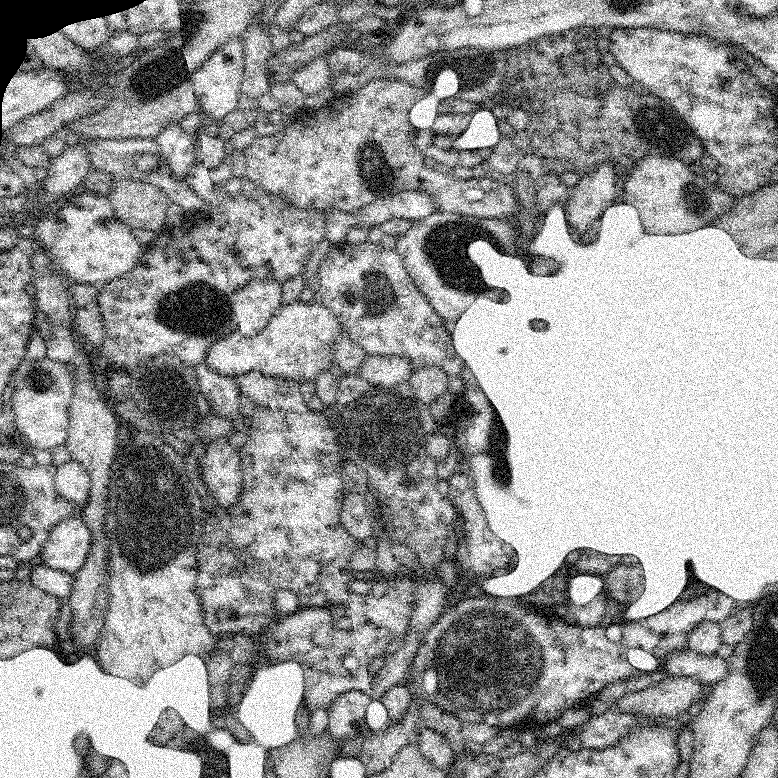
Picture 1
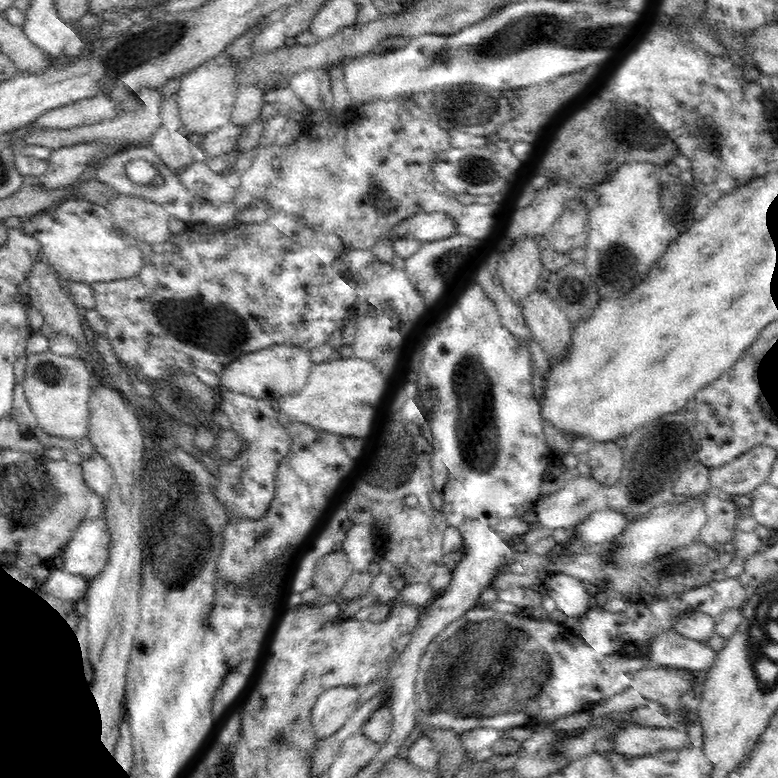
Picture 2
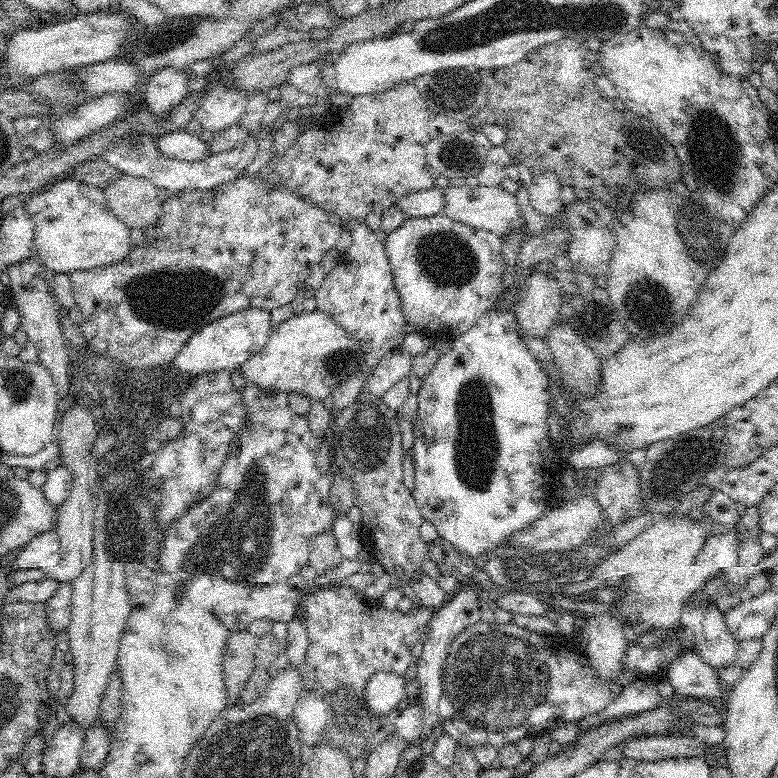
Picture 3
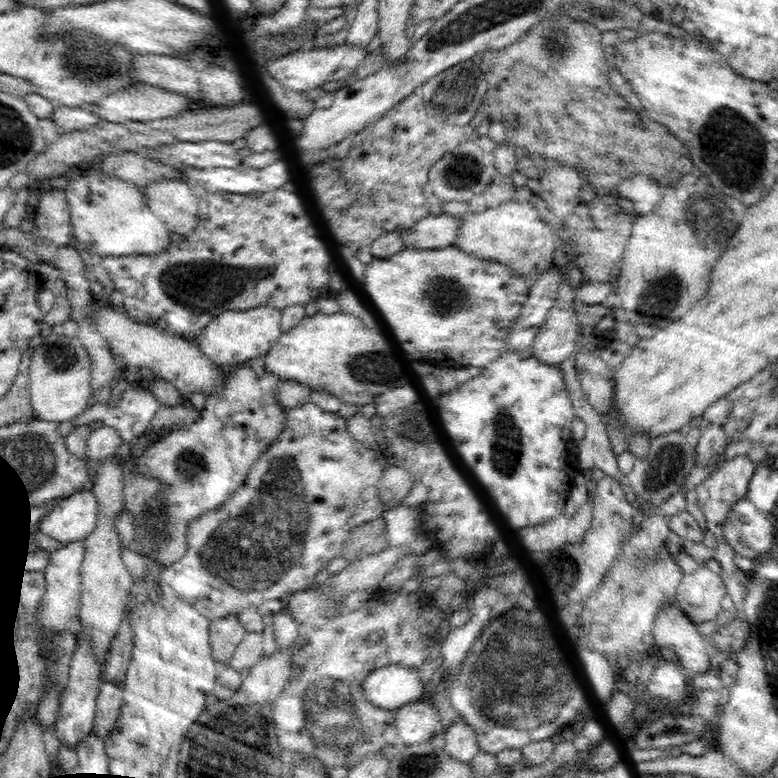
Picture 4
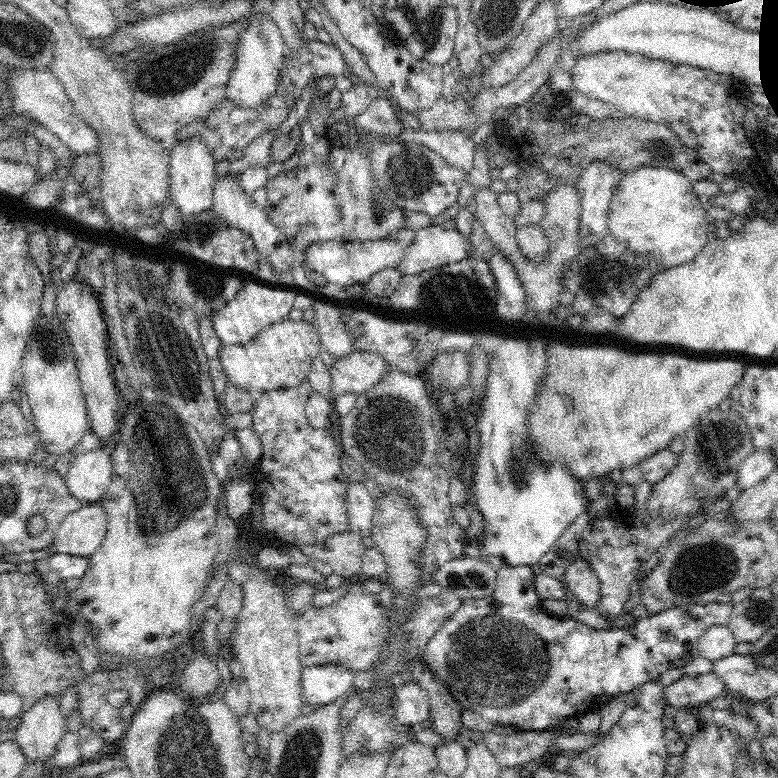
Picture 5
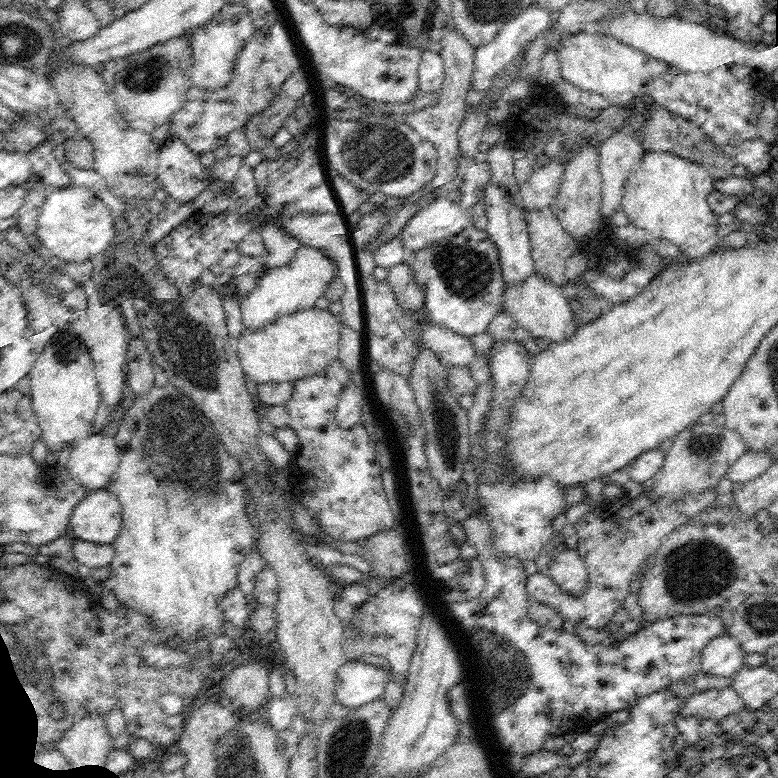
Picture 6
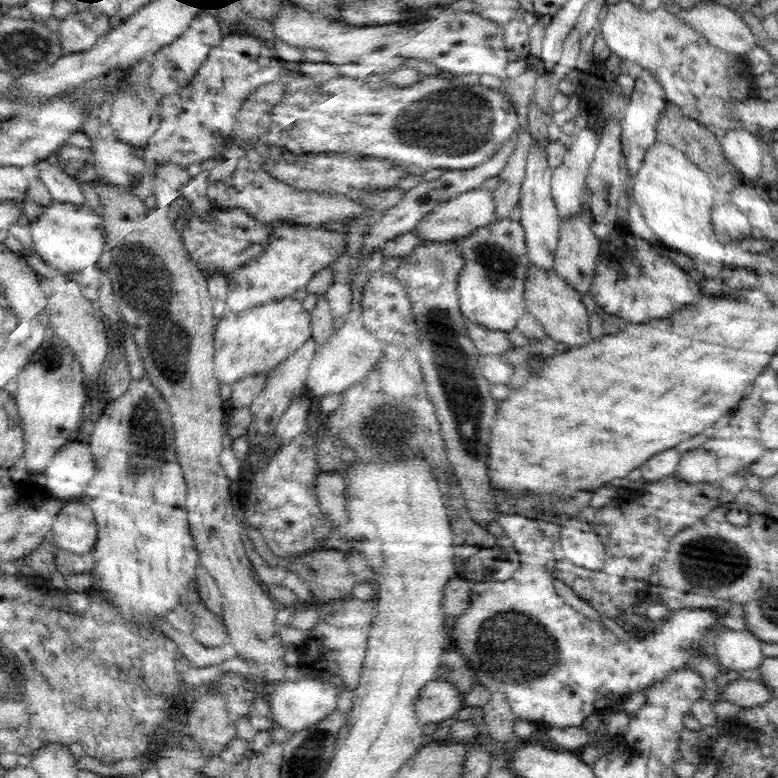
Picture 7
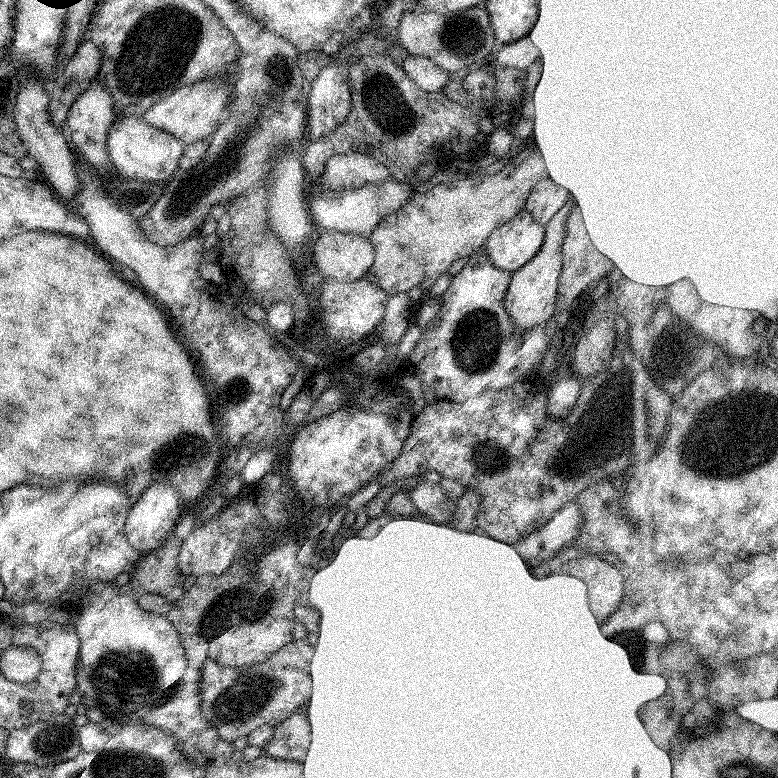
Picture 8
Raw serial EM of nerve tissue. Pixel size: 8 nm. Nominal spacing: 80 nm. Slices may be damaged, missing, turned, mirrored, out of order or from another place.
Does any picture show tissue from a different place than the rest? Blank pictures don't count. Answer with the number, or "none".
8

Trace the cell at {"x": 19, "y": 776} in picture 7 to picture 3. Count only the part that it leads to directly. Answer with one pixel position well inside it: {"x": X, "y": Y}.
{"x": 61, "y": 759}

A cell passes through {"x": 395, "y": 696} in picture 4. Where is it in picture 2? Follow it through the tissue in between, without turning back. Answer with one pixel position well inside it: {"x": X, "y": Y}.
{"x": 336, "y": 707}

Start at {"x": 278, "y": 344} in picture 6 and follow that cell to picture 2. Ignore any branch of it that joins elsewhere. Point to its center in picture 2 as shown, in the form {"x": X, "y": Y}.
{"x": 349, "y": 396}

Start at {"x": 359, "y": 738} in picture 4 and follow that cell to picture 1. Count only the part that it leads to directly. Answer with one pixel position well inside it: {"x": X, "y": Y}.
{"x": 307, "y": 648}

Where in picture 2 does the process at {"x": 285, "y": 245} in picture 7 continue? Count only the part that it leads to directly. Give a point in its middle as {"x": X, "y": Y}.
{"x": 264, "y": 377}

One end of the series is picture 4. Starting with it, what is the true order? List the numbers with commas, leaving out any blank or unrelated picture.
4, 3, 2, 1, 5, 6, 7

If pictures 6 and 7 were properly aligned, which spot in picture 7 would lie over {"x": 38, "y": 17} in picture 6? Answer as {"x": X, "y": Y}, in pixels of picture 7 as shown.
{"x": 38, "y": 25}

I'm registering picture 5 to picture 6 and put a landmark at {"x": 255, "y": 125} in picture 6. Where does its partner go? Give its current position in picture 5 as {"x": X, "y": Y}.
{"x": 279, "y": 139}

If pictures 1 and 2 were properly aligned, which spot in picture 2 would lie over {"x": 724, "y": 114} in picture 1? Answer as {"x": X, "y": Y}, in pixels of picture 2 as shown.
{"x": 706, "y": 116}

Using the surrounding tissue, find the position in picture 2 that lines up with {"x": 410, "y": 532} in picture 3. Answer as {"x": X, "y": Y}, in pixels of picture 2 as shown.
{"x": 432, "y": 538}

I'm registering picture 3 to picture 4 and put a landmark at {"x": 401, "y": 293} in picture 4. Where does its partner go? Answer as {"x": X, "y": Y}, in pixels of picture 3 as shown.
{"x": 408, "y": 256}

